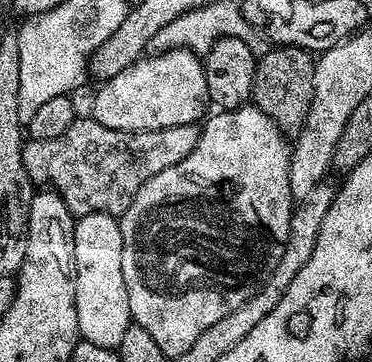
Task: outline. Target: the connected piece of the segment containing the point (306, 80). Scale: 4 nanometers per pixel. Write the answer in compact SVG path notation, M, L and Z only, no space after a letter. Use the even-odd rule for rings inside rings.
M294 45L269 47L256 58L254 69L252 104L280 127L282 133L295 135L311 111L311 99L315 95L315 57L307 49Z

